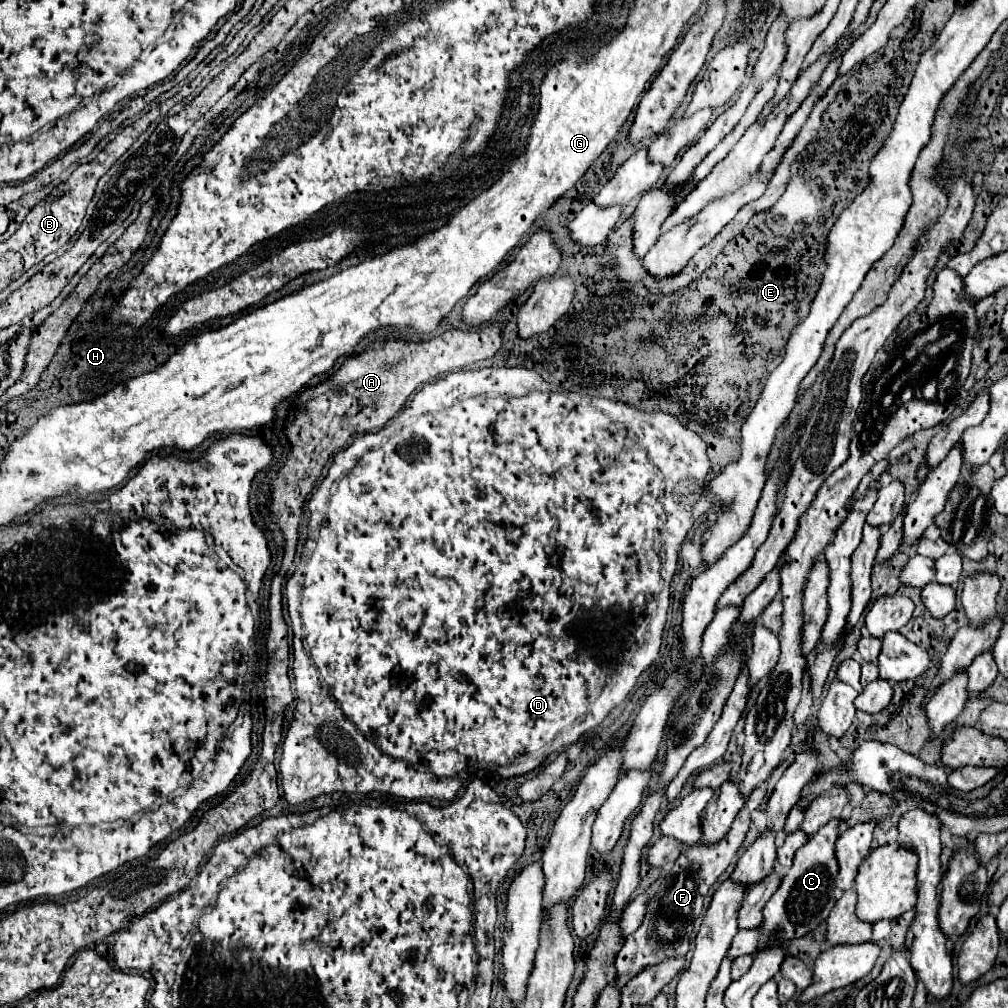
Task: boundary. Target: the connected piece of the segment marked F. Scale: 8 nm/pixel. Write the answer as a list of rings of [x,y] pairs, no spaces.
[[[767,781],[755,787],[755,791],[747,797],[743,809],[737,813],[729,833],[715,845],[705,845],[705,843],[695,843],[687,849],[683,849],[681,857],[675,861],[671,871],[659,881],[655,895],[651,897],[647,905],[647,915],[641,923],[641,927],[631,933],[631,937],[625,939],[621,951],[615,957],[615,967],[619,973],[619,987],[623,987],[635,973],[641,973],[647,965],[655,965],[657,961],[663,961],[663,957],[675,957],[675,955],[687,955],[689,951],[689,935],[693,929],[695,917],[699,917],[703,909],[705,895],[709,893],[711,885],[719,879],[719,875],[729,867],[733,861],[737,849],[741,847],[745,833],[749,829],[749,813],[757,809],[767,793]]]

